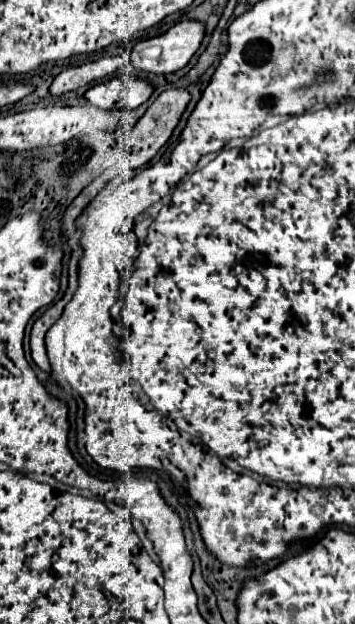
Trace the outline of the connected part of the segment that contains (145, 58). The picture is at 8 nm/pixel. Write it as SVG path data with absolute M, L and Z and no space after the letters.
M180 21L166 33L142 39L134 45L134 51L130 53L130 65L136 71L146 73L174 73L190 61L190 57L196 53L200 41L204 35L204 25L198 21Z

